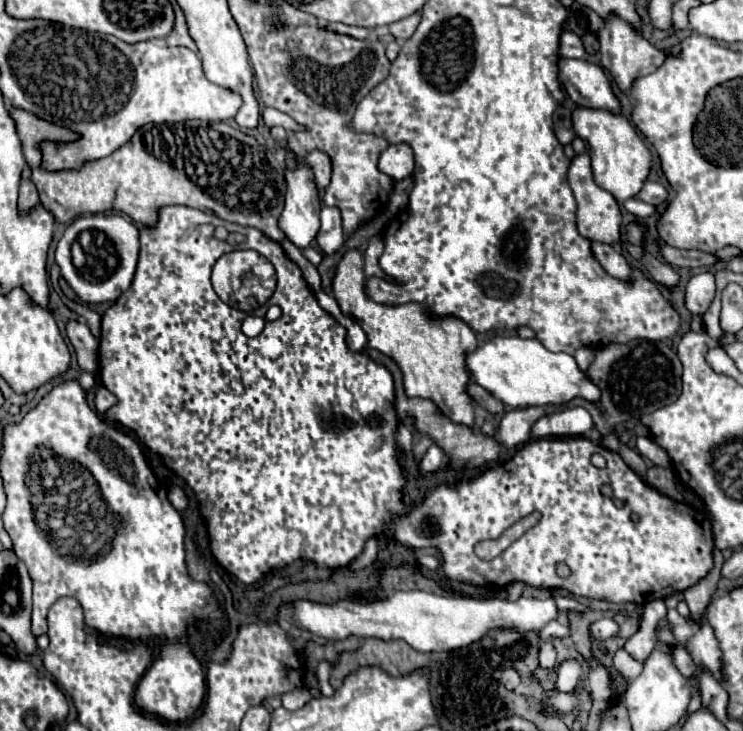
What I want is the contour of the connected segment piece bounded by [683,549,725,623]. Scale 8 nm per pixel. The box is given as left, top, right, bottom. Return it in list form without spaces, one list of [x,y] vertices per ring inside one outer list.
[[[719,549],[713,551],[713,559],[715,559],[715,567],[709,571],[709,575],[705,579],[701,579],[695,587],[689,587],[683,595],[685,595],[685,601],[691,609],[691,619],[695,623],[701,623],[703,617],[705,617],[705,607],[709,605],[711,597],[715,595],[717,591],[717,583],[721,579],[721,567],[725,563],[725,557]]]

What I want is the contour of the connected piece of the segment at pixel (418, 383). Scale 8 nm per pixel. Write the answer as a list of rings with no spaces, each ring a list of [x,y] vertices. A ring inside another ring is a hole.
[[[347,251],[335,273],[335,299],[343,315],[353,317],[361,325],[371,349],[381,351],[399,365],[407,397],[427,397],[435,403],[439,413],[453,423],[475,427],[475,399],[467,393],[467,387],[473,381],[467,367],[467,355],[477,347],[475,333],[457,317],[429,317],[419,303],[405,303],[399,307],[377,305],[363,293],[363,281],[361,251]]]

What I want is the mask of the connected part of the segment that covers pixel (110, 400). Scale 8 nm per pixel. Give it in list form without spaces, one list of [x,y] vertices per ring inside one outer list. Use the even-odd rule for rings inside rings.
[[[103,385],[95,391],[95,407],[97,407],[97,411],[99,413],[103,413],[103,411],[107,411],[111,405],[115,405],[117,403],[117,399],[115,399],[115,395],[111,395]]]

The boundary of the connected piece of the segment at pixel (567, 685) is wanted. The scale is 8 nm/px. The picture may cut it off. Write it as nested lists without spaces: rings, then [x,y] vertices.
[[[581,655],[577,659],[561,661],[557,667],[557,689],[559,691],[573,691],[579,681],[579,675],[583,671],[583,665],[585,665],[585,661]]]

